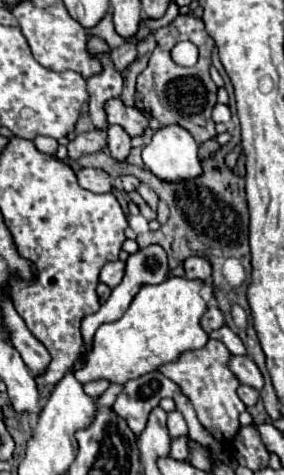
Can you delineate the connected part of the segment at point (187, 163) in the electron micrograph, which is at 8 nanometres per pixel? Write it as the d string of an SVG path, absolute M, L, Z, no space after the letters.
M171 124L153 134L151 144L143 148L143 162L163 182L193 180L203 174L197 148L185 128Z

